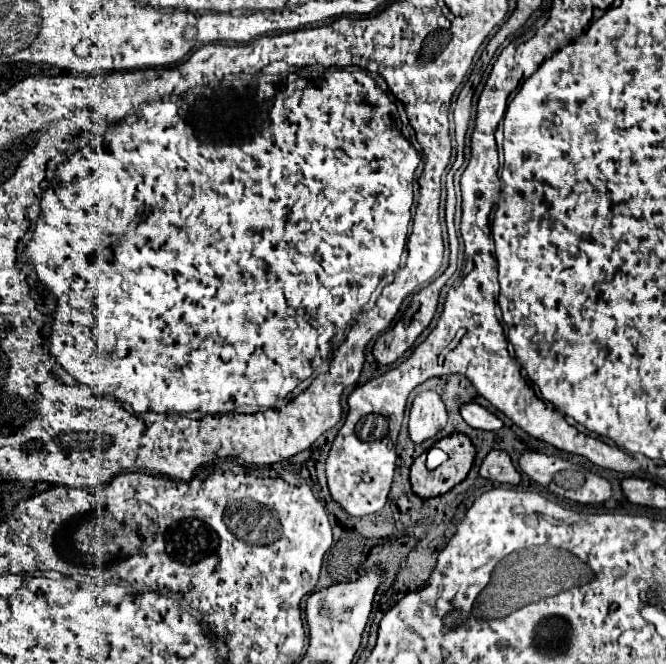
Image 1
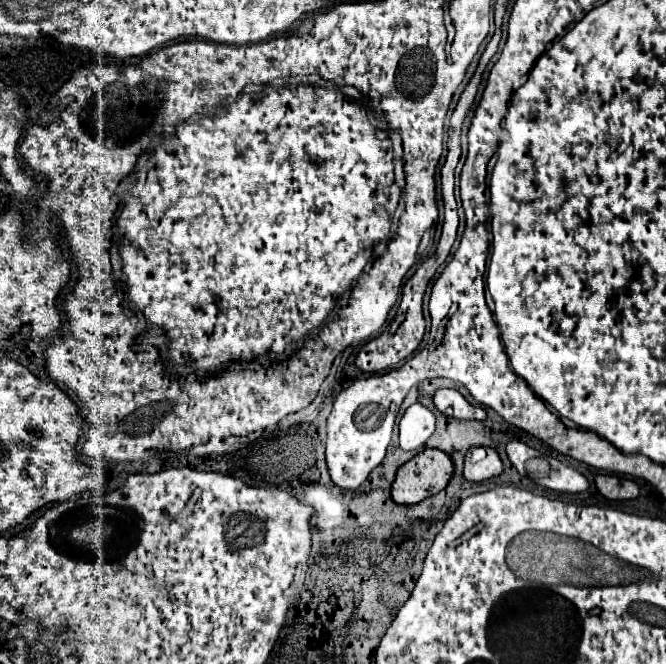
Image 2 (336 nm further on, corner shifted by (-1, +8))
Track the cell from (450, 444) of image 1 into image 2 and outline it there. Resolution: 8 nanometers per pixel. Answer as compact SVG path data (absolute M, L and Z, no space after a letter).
M424 449L398 469L392 483L392 501L398 505L416 505L440 493L448 485L452 473L452 459L444 451Z

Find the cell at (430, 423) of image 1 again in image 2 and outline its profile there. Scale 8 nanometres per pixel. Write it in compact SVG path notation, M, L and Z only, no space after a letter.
M414 403L406 409L406 413L400 419L400 449L414 451L420 449L426 439L434 433L436 417L430 409L426 409L422 403Z

